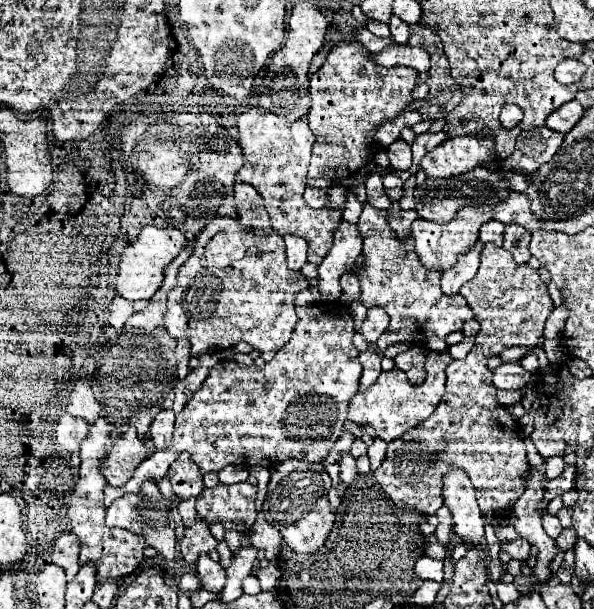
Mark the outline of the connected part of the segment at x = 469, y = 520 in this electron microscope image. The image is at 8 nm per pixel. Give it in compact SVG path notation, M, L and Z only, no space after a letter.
M451 470L443 478L443 498L453 518L453 532L469 548L483 548L483 514L477 506L475 488L463 470Z

